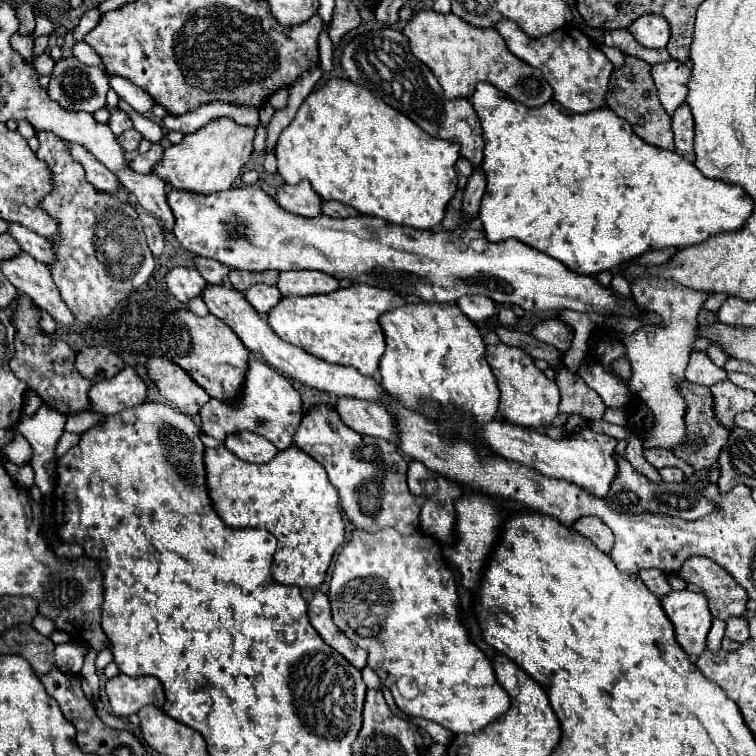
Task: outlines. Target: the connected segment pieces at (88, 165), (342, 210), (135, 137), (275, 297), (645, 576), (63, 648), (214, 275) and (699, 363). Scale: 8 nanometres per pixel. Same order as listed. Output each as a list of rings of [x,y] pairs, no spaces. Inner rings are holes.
[[[64,141],[64,143],[66,143],[66,149],[70,151],[72,159],[84,167],[86,179],[98,191],[106,191],[106,193],[118,191],[118,187],[120,187],[118,177],[110,169],[106,169],[102,163],[98,163],[98,159],[94,159],[94,155],[90,155],[90,151],[86,151],[86,147],[82,147],[80,143],[70,143],[70,141]]]
[[[322,201],[320,209],[322,209],[322,215],[328,215],[328,217],[354,217],[354,215],[358,215],[356,209],[344,205],[344,203],[338,203],[338,201]]]
[[[136,129],[124,131],[122,135],[118,135],[118,137],[116,137],[116,141],[120,143],[120,147],[122,147],[126,153],[136,151],[136,147],[138,147],[138,141],[140,141],[140,139],[142,139],[142,135],[140,135]]]
[[[258,285],[258,287],[250,287],[250,291],[246,293],[246,299],[250,301],[250,305],[262,315],[266,317],[270,313],[272,307],[276,307],[282,299],[280,291],[276,287],[270,285]]]
[[[642,569],[638,575],[642,577],[644,585],[646,585],[656,597],[664,597],[664,595],[668,595],[668,593],[672,591],[672,587],[668,585],[668,581],[666,581],[666,577],[664,577],[664,573],[662,573],[660,569]]]
[[[70,643],[56,645],[56,649],[54,649],[56,667],[60,671],[68,671],[70,675],[76,675],[82,669],[84,653],[86,653],[86,647],[80,647],[80,645],[70,645]]]
[[[196,259],[198,271],[202,273],[202,277],[212,283],[212,285],[224,285],[224,281],[228,279],[230,267],[222,265],[222,263],[214,263],[212,259]]]
[[[694,351],[686,367],[686,379],[690,383],[702,383],[706,387],[712,387],[720,381],[726,381],[726,371],[716,367],[704,351]]]

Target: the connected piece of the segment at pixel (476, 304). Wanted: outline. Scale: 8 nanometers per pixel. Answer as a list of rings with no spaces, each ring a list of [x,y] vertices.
[[[464,295],[462,299],[458,299],[458,307],[474,323],[482,323],[496,313],[494,301],[484,295]]]

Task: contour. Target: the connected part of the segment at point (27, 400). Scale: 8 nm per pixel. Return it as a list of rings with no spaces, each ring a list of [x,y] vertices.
[[[26,391],[26,397],[24,397],[24,409],[22,409],[22,415],[34,415],[42,405],[42,399],[38,399],[38,395],[34,391]]]

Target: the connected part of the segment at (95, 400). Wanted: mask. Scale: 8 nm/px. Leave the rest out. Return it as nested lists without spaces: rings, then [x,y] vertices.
[[[124,367],[118,375],[93,385],[90,389],[90,399],[92,407],[89,411],[106,416],[114,415],[124,409],[146,403],[148,385],[132,367]]]

